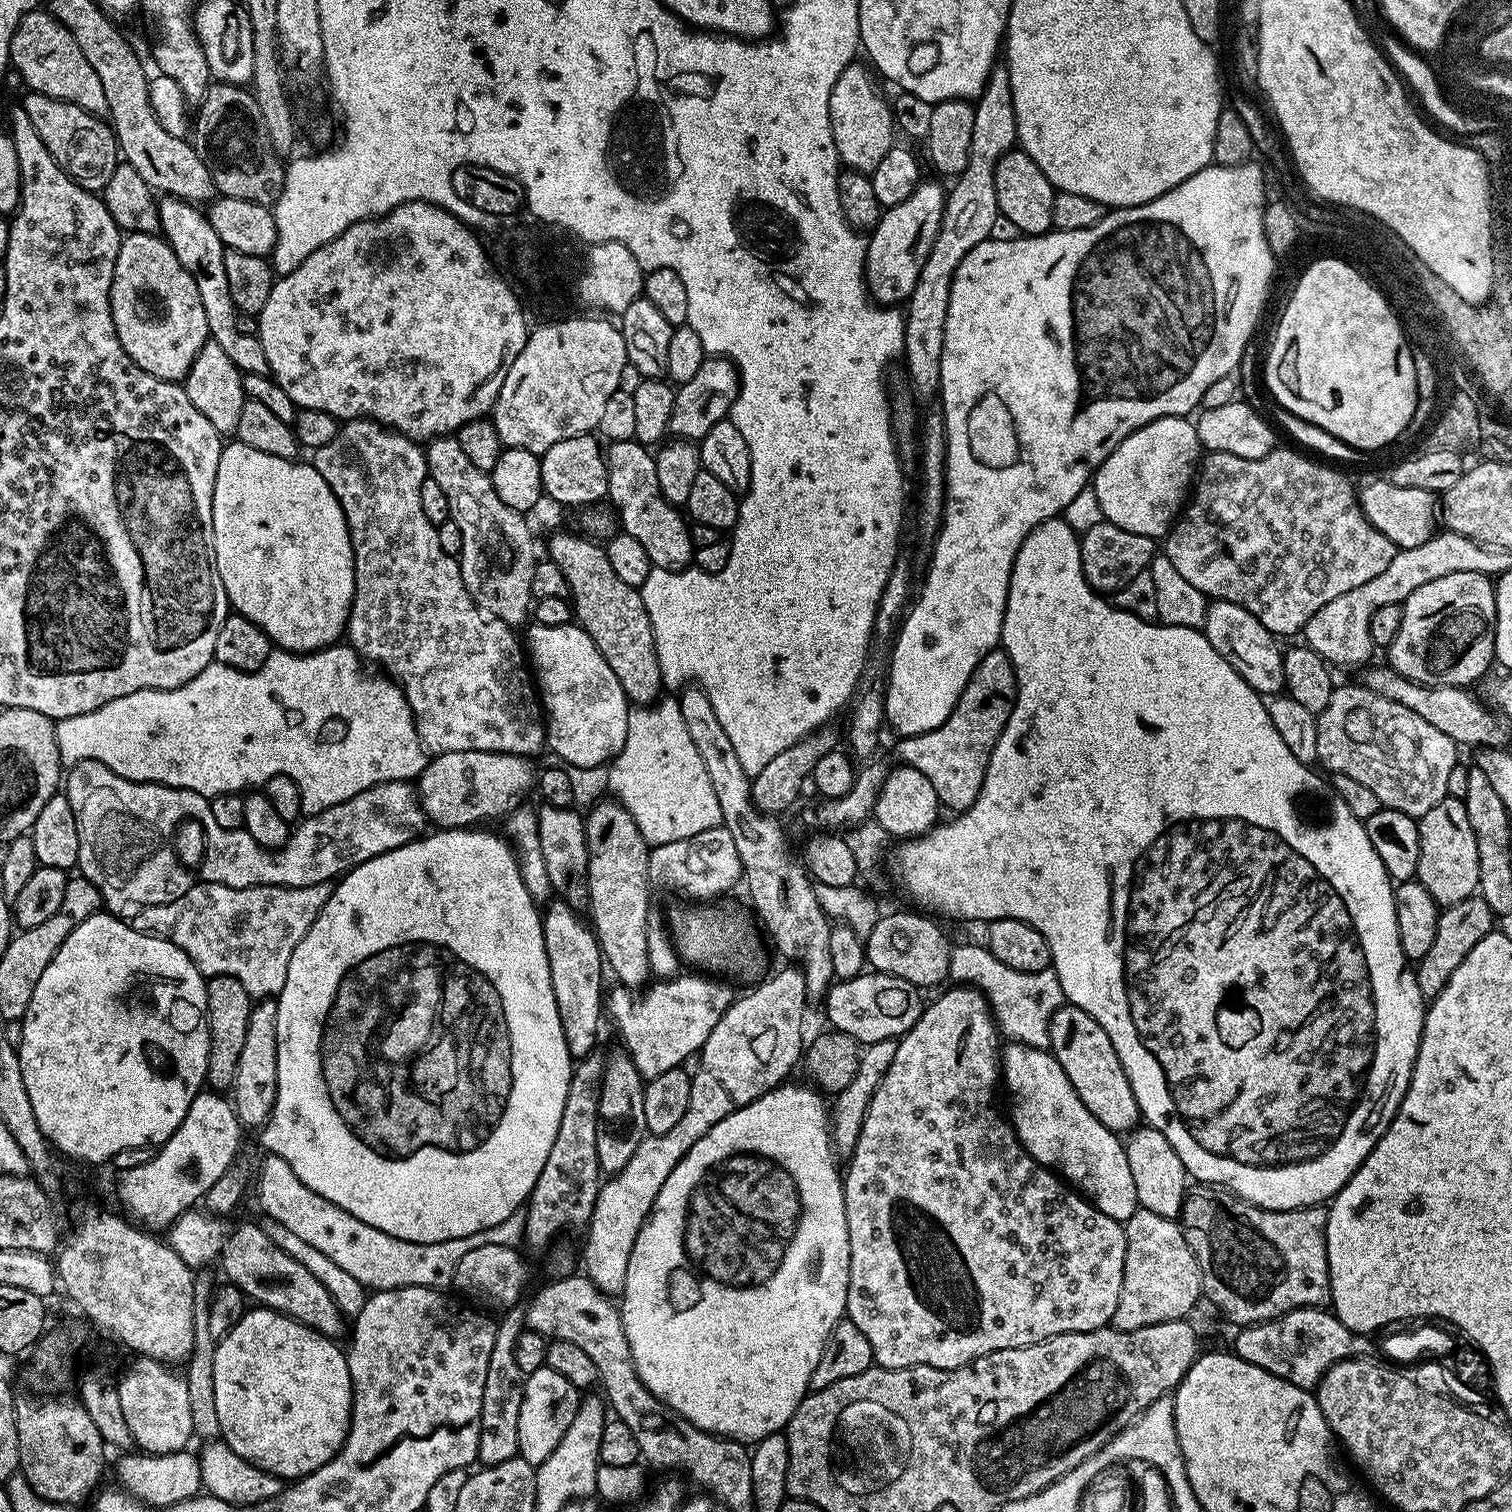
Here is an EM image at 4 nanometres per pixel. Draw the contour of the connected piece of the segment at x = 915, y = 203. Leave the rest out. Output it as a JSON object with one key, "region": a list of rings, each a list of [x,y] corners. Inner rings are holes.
{"region":[[[927,180],[917,184],[914,194],[910,194],[906,202],[898,202],[892,208],[884,208],[880,213],[880,221],[867,237],[868,256],[864,260],[864,274],[868,281],[869,293],[874,297],[875,303],[881,306],[900,306],[907,301],[938,238],[946,188]]]}

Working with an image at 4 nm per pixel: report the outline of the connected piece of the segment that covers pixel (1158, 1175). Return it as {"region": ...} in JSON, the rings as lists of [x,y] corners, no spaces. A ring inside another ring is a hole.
{"region":[[[1151,1126],[1133,1128],[1127,1133],[1123,1145],[1126,1162],[1130,1162],[1130,1174],[1134,1174],[1137,1205],[1154,1214],[1162,1214],[1162,1218],[1176,1220],[1184,1209],[1184,1198],[1190,1188],[1190,1177],[1182,1166],[1182,1158],[1178,1158],[1174,1146],[1170,1146],[1164,1135]]]}

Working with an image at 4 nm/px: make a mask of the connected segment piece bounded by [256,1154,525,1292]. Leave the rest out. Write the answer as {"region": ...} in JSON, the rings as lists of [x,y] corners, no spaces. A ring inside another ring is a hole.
{"region":[[[268,1154],[263,1158],[265,1160],[260,1168],[260,1181],[256,1184],[256,1192],[260,1195],[260,1208],[265,1212],[263,1215],[286,1226],[286,1230],[302,1238],[302,1242],[314,1246],[314,1250],[322,1250],[326,1258],[334,1258],[334,1263],[342,1266],[346,1274],[358,1278],[358,1282],[368,1290],[385,1292],[391,1288],[406,1286],[444,1290],[453,1283],[458,1262],[470,1250],[486,1246],[487,1243],[516,1248],[524,1239],[525,1213],[517,1210],[510,1218],[506,1218],[506,1222],[493,1228],[484,1228],[478,1234],[470,1234],[466,1238],[429,1244],[399,1240],[374,1226],[366,1226],[366,1222],[354,1218],[354,1214],[314,1194],[314,1190],[306,1187],[281,1156]]]}

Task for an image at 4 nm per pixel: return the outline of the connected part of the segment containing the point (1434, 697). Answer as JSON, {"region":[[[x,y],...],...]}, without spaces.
{"region":[[[1368,666],[1363,669],[1364,680],[1363,687],[1369,688],[1372,692],[1377,692],[1382,698],[1390,698],[1390,702],[1398,702],[1402,706],[1406,706],[1410,710],[1414,710],[1414,714],[1418,714],[1418,718],[1426,718],[1426,722],[1430,722],[1430,726],[1435,726],[1438,730],[1442,730],[1442,734],[1446,734],[1446,738],[1450,738],[1457,746],[1469,744],[1472,750],[1482,748],[1504,748],[1507,745],[1508,736],[1505,725],[1502,723],[1501,717],[1479,695],[1476,696],[1467,687],[1461,686],[1438,686],[1437,684],[1419,684],[1413,680],[1407,680],[1402,674],[1398,674],[1390,666],[1384,668],[1372,668]]]}

